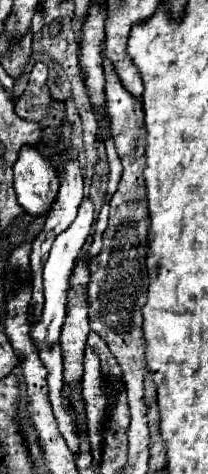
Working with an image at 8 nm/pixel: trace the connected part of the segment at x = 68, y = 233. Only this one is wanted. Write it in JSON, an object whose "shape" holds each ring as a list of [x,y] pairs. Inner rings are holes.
{"shape":[[[85,198],[83,204],[79,206],[79,214],[77,214],[75,222],[65,232],[61,232],[55,238],[53,246],[51,246],[51,252],[49,252],[49,258],[47,258],[45,270],[43,270],[45,304],[43,304],[39,320],[31,326],[31,338],[33,338],[35,346],[39,346],[39,344],[51,346],[51,344],[55,344],[59,340],[59,332],[61,332],[61,326],[63,326],[63,320],[65,320],[65,290],[67,290],[67,280],[71,276],[71,268],[73,268],[77,256],[83,250],[83,244],[87,242],[87,238],[89,238],[89,234],[93,230],[93,220],[95,220],[93,202],[89,198]]]}

